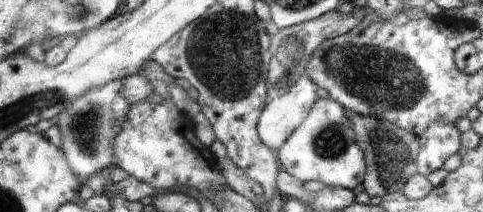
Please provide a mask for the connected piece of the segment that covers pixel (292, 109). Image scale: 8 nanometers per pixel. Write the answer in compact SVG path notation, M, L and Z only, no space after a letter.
M304 73L283 96L268 100L257 128L262 142L266 142L275 156L290 134L306 120L318 100L318 90L310 76Z

